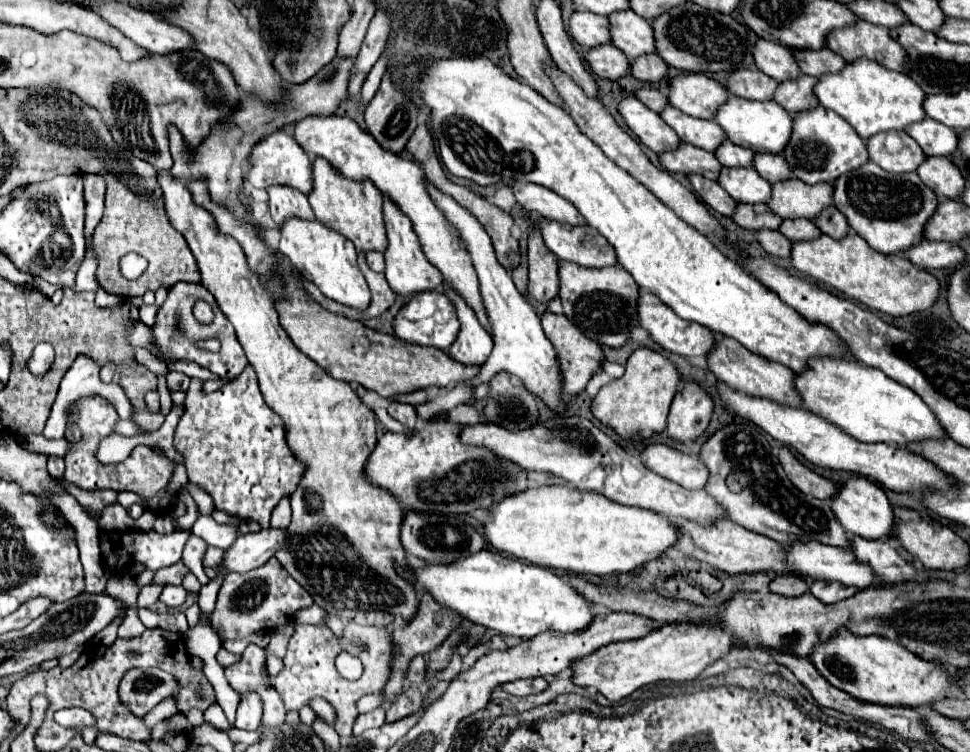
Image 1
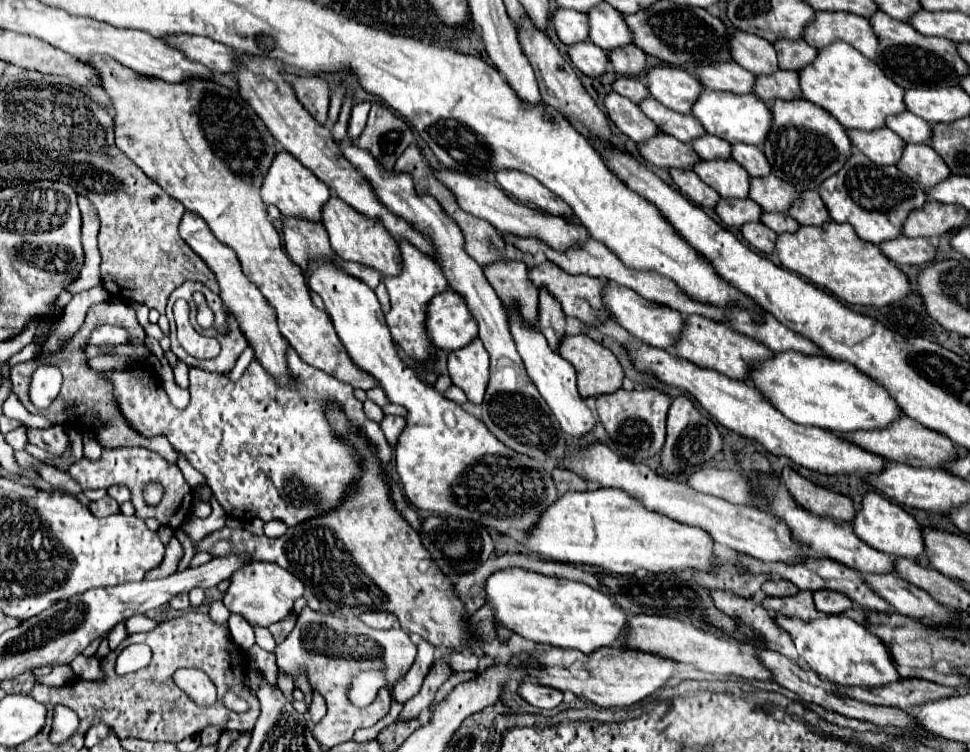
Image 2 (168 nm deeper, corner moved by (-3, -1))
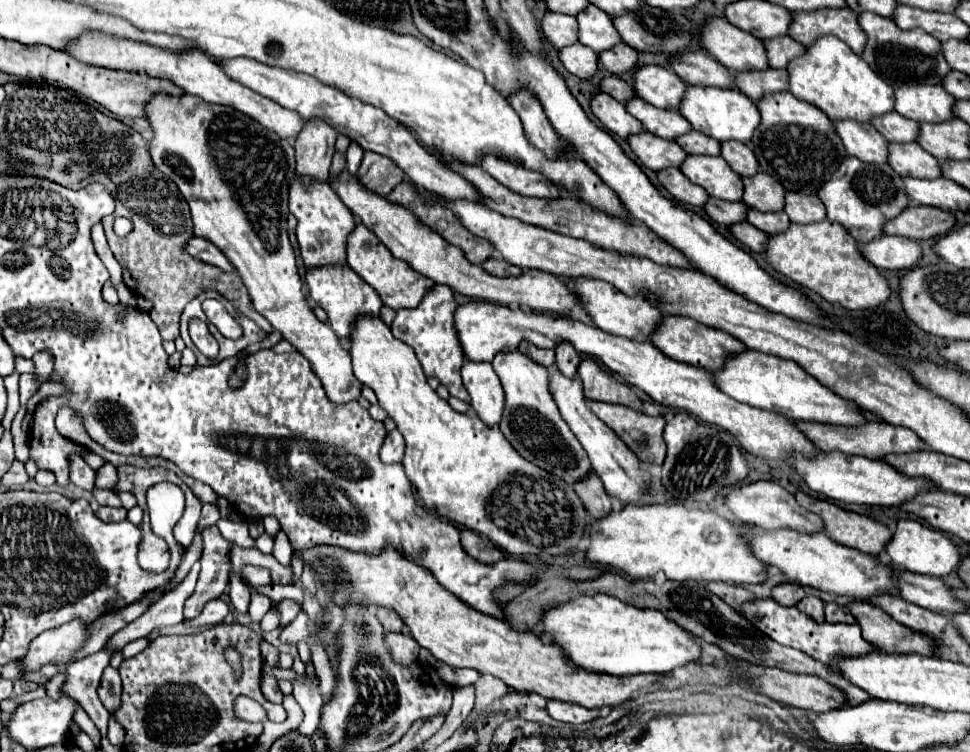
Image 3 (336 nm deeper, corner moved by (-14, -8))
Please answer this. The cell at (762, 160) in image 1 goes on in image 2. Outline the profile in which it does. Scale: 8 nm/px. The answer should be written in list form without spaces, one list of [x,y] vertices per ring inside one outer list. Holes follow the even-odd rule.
[[[745,143],[731,145],[731,159],[737,161],[751,177],[763,177],[771,173],[765,155],[755,145],[745,145]]]

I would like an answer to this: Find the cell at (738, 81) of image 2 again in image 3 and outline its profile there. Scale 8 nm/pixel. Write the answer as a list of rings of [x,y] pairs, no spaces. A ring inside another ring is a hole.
[[[684,52],[670,62],[672,70],[686,82],[696,86],[716,86],[734,88],[734,74],[722,66],[718,60],[706,56],[704,52]]]

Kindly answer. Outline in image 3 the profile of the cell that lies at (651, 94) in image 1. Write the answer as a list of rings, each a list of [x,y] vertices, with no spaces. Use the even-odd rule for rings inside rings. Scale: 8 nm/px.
[[[620,76],[604,78],[604,80],[602,80],[602,84],[600,84],[600,88],[602,88],[602,92],[610,94],[612,98],[616,98],[616,100],[618,100],[618,102],[622,102],[622,104],[636,96],[636,92],[632,90],[632,84],[628,84],[628,82],[626,82],[624,78],[620,78]]]

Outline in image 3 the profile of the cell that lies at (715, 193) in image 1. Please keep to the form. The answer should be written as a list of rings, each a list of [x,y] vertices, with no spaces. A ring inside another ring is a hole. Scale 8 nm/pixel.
[[[666,168],[658,172],[662,186],[680,202],[692,204],[692,206],[704,206],[708,202],[708,192],[702,186],[692,184],[680,168]]]

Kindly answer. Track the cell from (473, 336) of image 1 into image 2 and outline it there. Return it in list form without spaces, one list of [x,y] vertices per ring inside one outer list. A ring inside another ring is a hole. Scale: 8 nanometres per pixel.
[[[481,339],[449,353],[449,377],[473,405],[481,405],[489,381],[489,353]]]

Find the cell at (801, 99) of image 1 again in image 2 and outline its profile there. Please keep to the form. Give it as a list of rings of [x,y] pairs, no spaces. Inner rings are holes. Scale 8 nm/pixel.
[[[781,69],[771,75],[759,75],[753,93],[765,103],[773,99],[789,101],[793,97],[801,97],[799,75],[795,71],[781,71]]]

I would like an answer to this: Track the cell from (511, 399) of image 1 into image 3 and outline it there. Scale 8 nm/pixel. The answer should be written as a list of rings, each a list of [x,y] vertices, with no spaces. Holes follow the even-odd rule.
[[[520,350],[498,352],[492,360],[492,366],[506,394],[504,412],[498,426],[514,450],[532,464],[556,474],[568,484],[588,478],[592,470],[588,456],[556,408],[556,402],[548,390],[548,370]]]

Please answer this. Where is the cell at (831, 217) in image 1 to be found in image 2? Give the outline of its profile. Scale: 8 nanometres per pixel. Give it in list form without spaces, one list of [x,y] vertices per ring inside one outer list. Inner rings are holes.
[[[803,191],[793,207],[789,207],[789,215],[801,225],[823,225],[831,221],[817,191]]]

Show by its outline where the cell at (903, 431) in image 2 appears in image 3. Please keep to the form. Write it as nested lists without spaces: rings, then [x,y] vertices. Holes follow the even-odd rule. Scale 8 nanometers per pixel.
[[[872,422],[868,428],[824,428],[824,424],[798,424],[798,428],[822,450],[822,452],[834,452],[840,450],[844,454],[854,456],[868,456],[868,458],[886,458],[890,454],[910,454],[924,450],[922,438],[916,436],[916,432],[910,432],[902,426],[892,426],[886,422]]]

